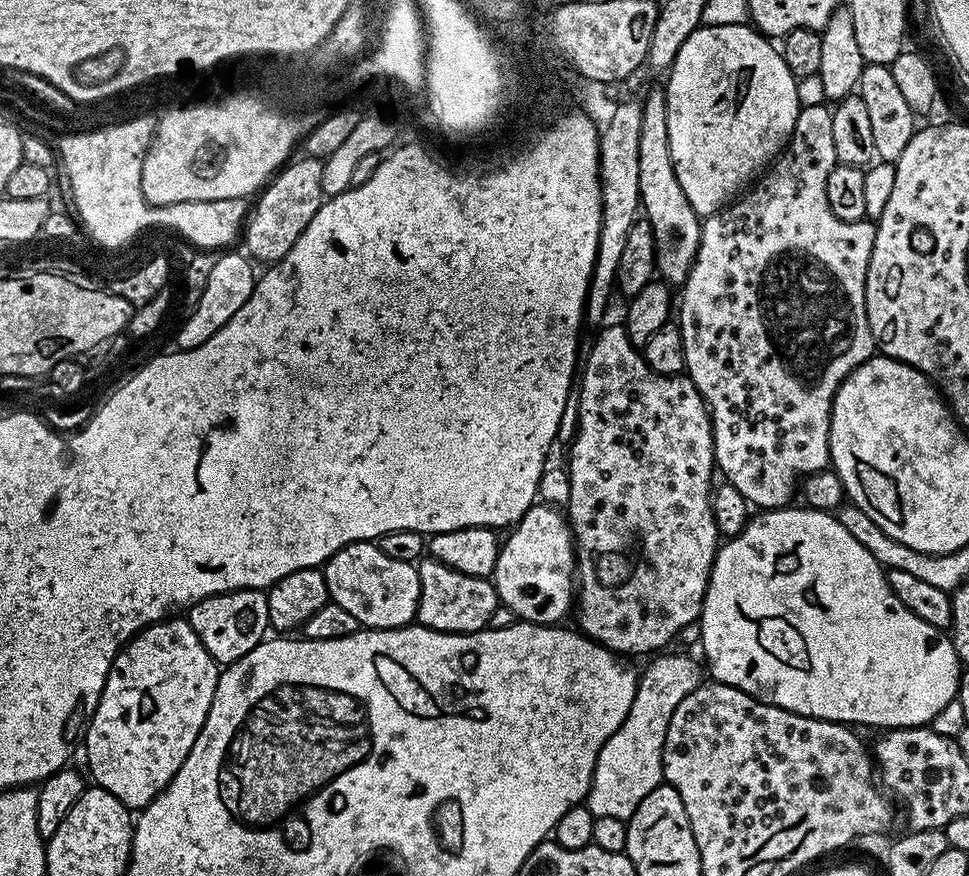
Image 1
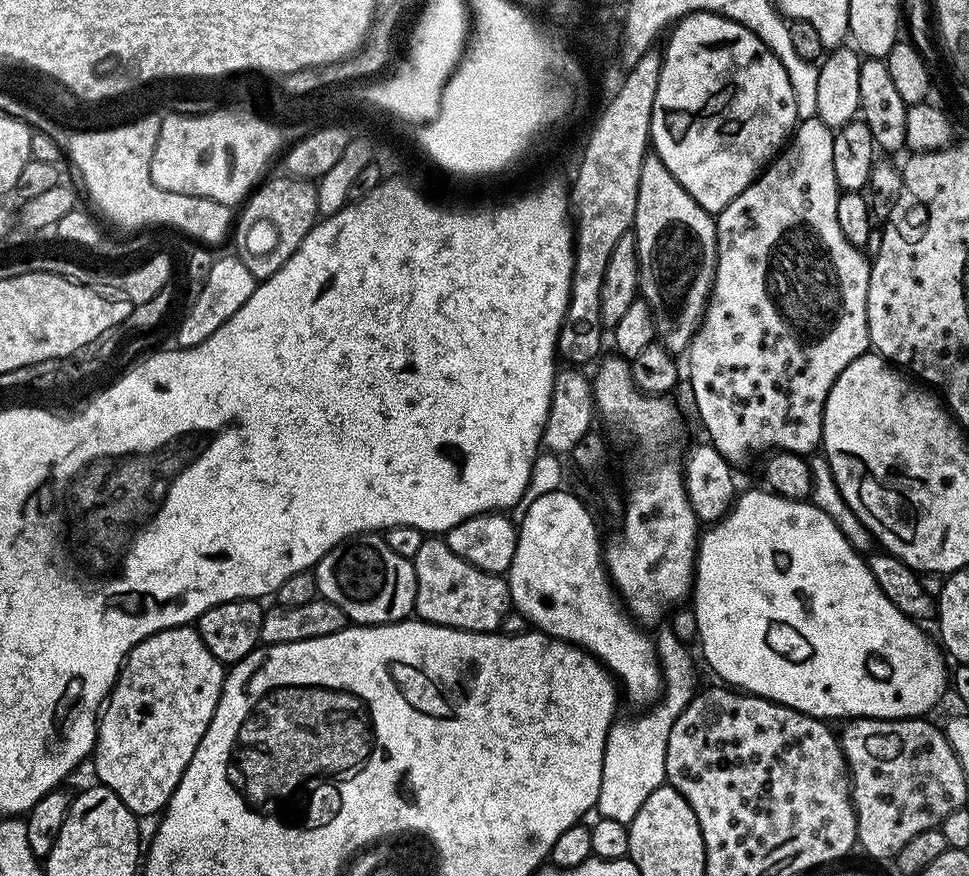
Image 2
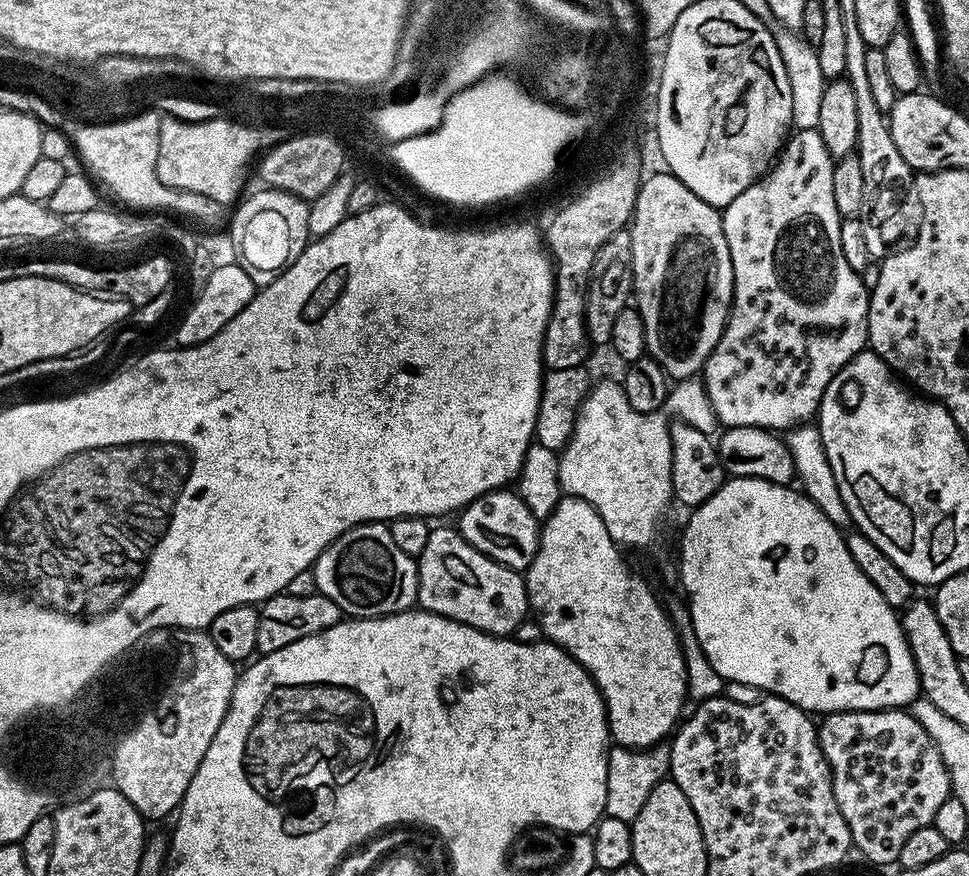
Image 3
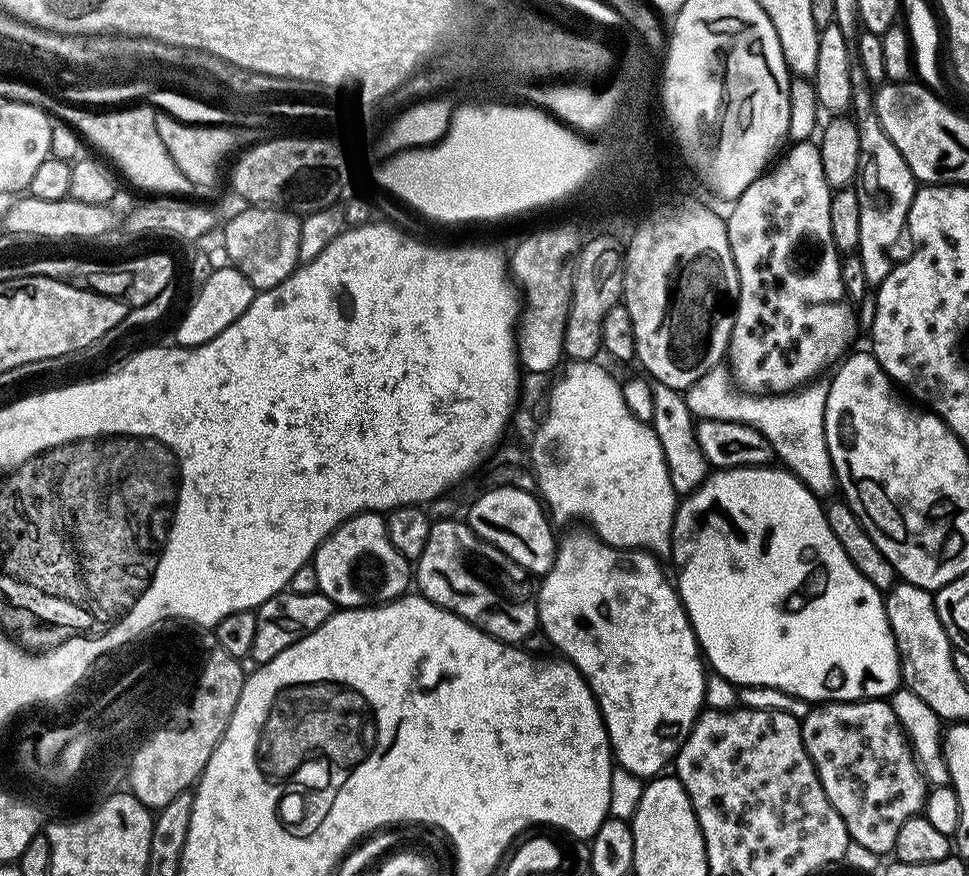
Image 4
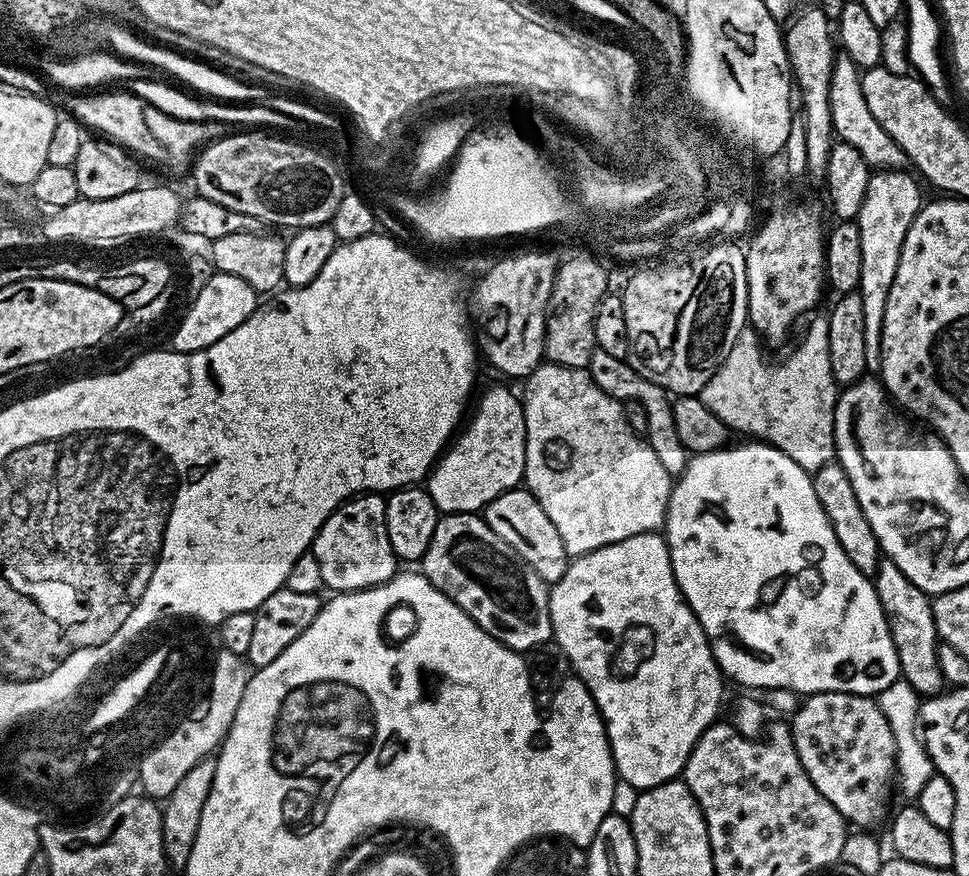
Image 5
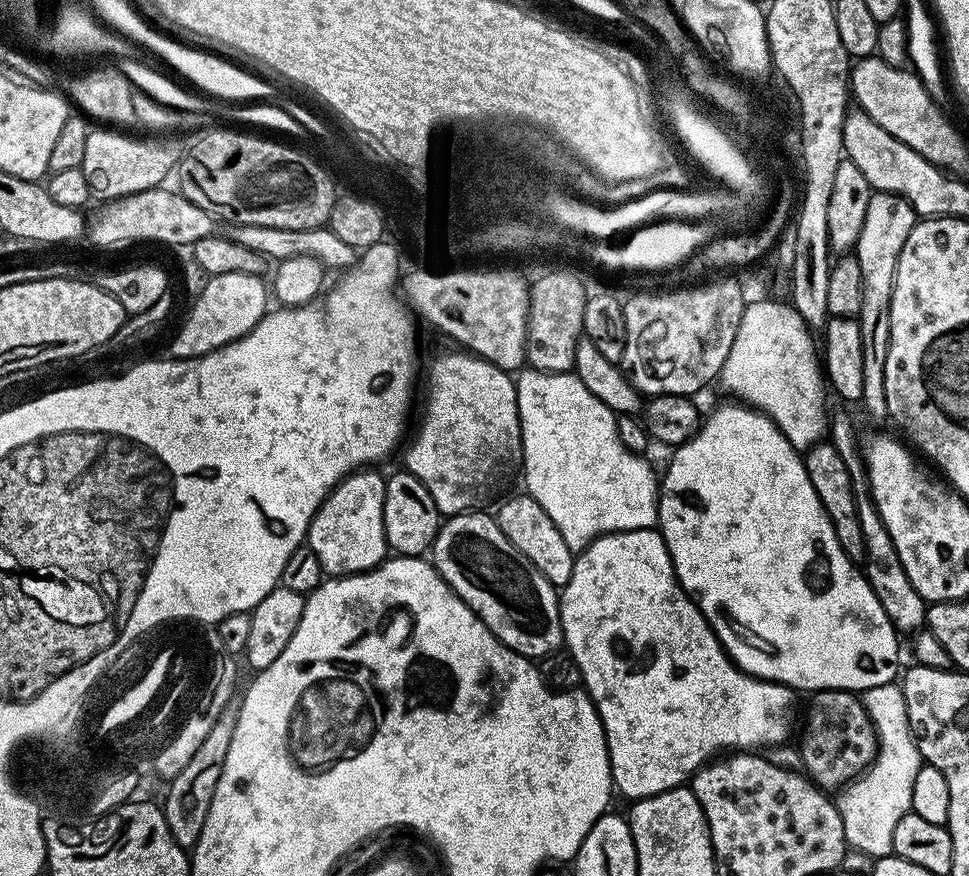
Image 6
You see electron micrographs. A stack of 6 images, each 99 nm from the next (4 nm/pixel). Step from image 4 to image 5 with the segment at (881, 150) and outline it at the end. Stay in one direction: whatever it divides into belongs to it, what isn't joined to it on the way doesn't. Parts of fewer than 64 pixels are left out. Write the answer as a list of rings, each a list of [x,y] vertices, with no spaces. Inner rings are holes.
[[[904,170],[873,171],[868,177],[866,196],[862,198],[860,212],[854,221],[862,234],[862,274],[858,291],[862,298],[862,314],[866,318],[866,362],[872,370],[880,366],[882,318],[890,286],[894,286],[894,274],[898,274],[902,242],[906,242],[906,234],[922,207],[917,177],[906,173]]]

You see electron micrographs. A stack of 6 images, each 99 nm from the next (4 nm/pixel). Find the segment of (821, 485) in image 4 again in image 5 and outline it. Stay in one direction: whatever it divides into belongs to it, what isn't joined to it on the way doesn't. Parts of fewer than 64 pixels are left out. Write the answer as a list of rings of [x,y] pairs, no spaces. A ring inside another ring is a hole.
[[[821,314],[811,320],[802,342],[784,361],[766,362],[761,349],[763,350],[763,347],[755,329],[745,328],[741,331],[718,370],[698,393],[700,400],[716,417],[726,422],[731,431],[750,433],[755,439],[771,442],[775,448],[794,458],[794,462],[798,462],[802,470],[809,474],[814,473],[822,466],[833,463],[836,455],[836,446],[832,442],[832,427],[840,388],[830,367],[827,315]]]

